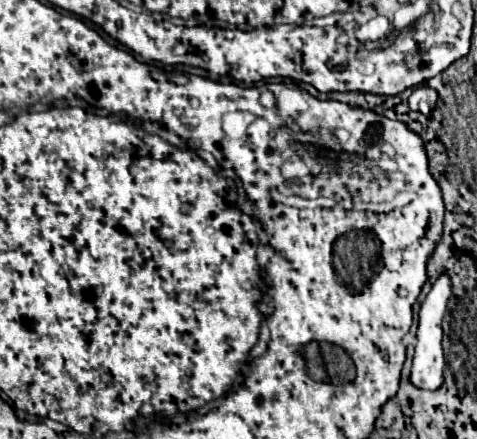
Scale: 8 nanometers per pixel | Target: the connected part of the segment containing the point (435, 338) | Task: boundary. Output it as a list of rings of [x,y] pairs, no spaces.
[[[442,274],[436,284],[432,286],[430,294],[422,302],[420,308],[420,324],[418,324],[418,334],[416,334],[416,354],[412,362],[412,384],[422,390],[438,390],[444,382],[442,372],[444,372],[444,352],[442,352],[442,316],[446,310],[450,298],[450,280],[446,274]]]

